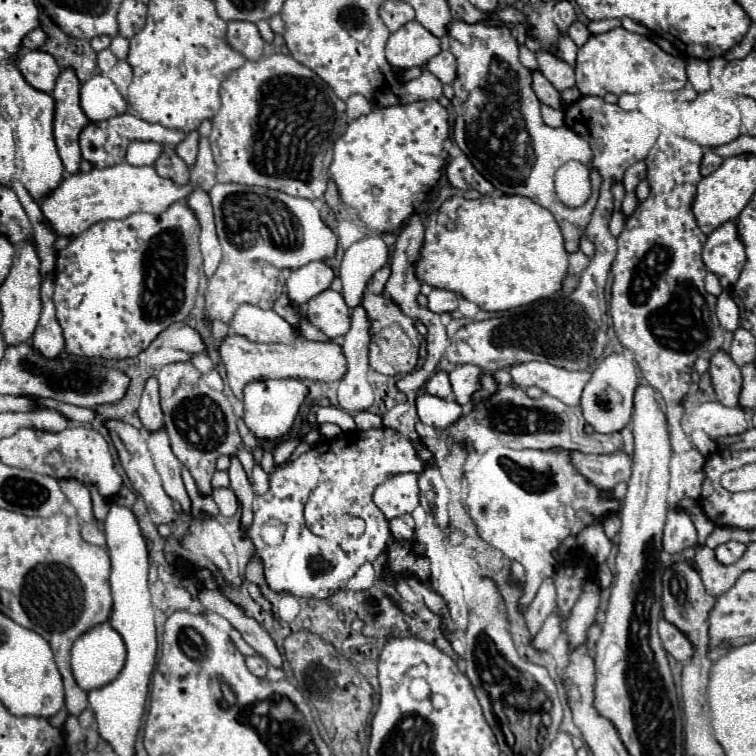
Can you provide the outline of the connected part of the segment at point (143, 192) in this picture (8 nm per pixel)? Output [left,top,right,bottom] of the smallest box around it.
[38,138,216,238]

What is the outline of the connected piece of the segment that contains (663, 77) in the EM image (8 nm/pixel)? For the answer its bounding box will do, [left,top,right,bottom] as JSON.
[576,28,688,96]

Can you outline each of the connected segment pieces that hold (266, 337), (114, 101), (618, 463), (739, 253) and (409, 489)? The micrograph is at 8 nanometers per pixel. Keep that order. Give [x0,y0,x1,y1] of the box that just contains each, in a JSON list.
[[230,304,298,342],[80,74,128,122],[570,452,632,490],[702,222,746,290],[374,474,418,520]]

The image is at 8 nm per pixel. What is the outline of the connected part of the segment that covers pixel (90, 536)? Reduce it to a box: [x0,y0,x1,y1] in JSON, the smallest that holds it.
[80,524,106,546]

